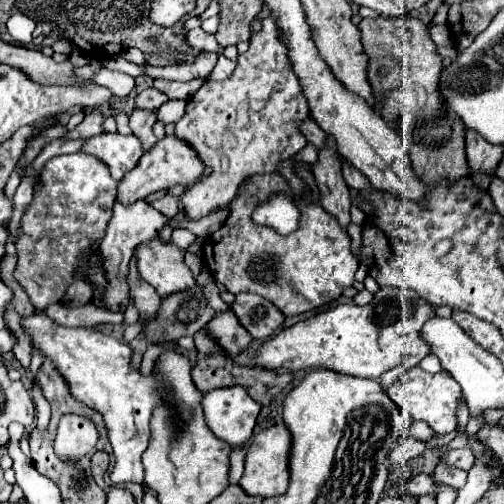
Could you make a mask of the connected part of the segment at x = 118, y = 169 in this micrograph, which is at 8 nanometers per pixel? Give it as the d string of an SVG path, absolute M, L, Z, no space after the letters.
M101 133L97 137L91 137L83 145L83 153L101 159L109 167L109 173L115 181L121 181L123 175L131 171L143 155L139 139L135 135L121 133Z

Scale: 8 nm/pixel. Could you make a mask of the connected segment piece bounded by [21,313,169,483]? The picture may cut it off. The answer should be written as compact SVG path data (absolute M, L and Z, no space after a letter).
M45 313L21 317L21 327L29 335L33 349L53 361L75 399L101 413L117 461L111 481L143 483L145 469L141 455L149 445L149 419L157 405L169 401L169 395L163 395L167 389L153 379L153 373L143 379L139 369L131 369L129 345L121 343L113 335L105 335L95 329L67 329L51 321Z

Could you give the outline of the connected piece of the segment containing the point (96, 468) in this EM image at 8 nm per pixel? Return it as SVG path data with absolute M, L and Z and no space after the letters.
M97 451L97 453L93 455L93 465L91 465L93 473L105 473L107 467L109 467L109 453Z

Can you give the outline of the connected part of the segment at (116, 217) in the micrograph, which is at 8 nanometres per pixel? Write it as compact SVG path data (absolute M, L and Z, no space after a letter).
M137 201L133 205L121 205L115 203L113 205L113 217L109 221L105 239L101 241L101 257L103 257L103 269L105 269L105 291L101 297L101 305L111 311L125 311L127 303L129 303L129 283L127 283L127 275L129 275L129 263L133 259L133 249L141 243L141 241L149 241L153 237L159 235L159 231L163 229L163 225L169 223L169 219L165 215L161 215L159 211L155 211L153 207L149 207L149 203L145 201Z

